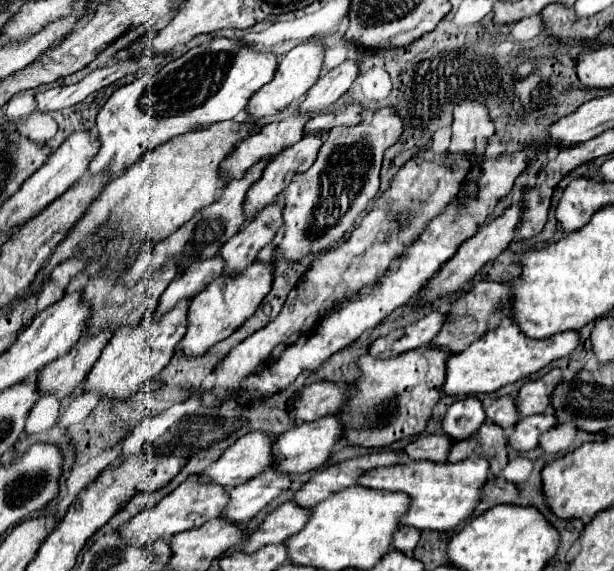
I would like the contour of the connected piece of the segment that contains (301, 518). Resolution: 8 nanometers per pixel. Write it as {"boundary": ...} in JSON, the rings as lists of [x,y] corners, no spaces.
{"boundary":[[[285,502],[277,510],[273,510],[265,522],[249,536],[243,550],[255,552],[265,544],[279,544],[285,542],[287,536],[293,536],[307,524],[307,516],[311,516],[311,508],[303,508],[295,502]]]}

